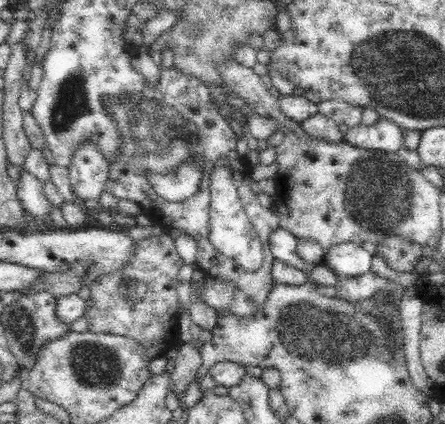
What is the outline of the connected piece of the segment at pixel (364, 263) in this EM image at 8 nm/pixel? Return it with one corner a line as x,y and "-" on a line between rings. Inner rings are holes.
343,242
330,246
323,255
322,263
333,269
340,278
359,277
370,272
372,257
363,246

